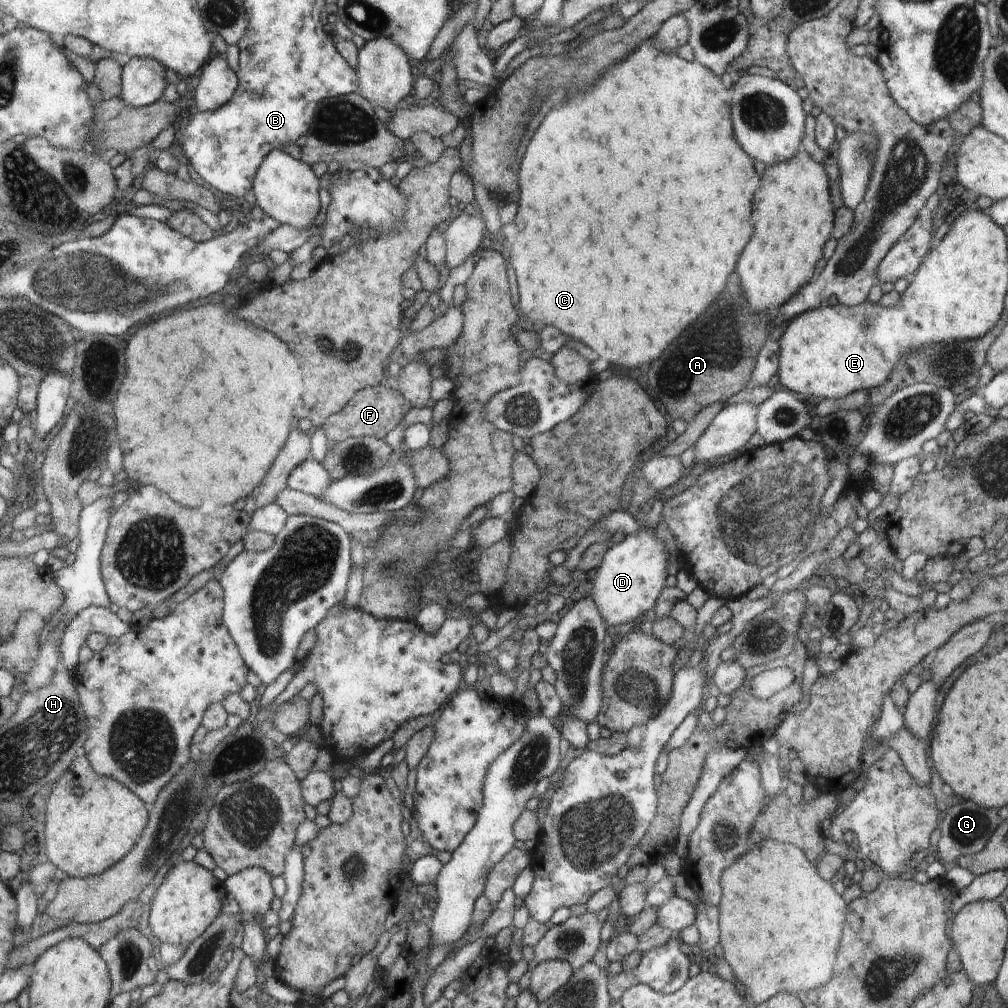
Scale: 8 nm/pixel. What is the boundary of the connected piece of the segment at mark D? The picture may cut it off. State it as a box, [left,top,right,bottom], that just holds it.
[591,527,668,624]

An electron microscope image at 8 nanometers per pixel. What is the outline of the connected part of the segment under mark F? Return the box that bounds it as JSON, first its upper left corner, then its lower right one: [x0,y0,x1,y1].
[322,385,413,441]

